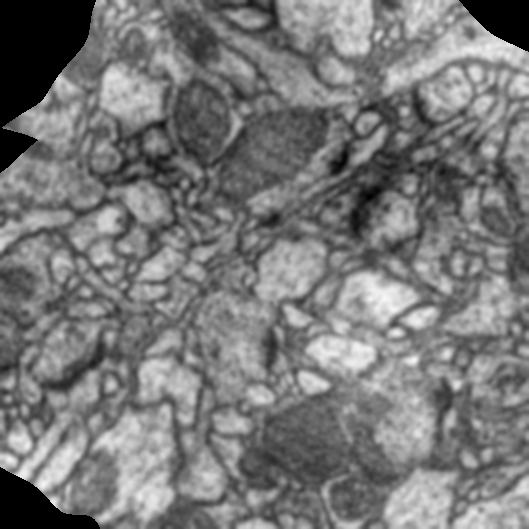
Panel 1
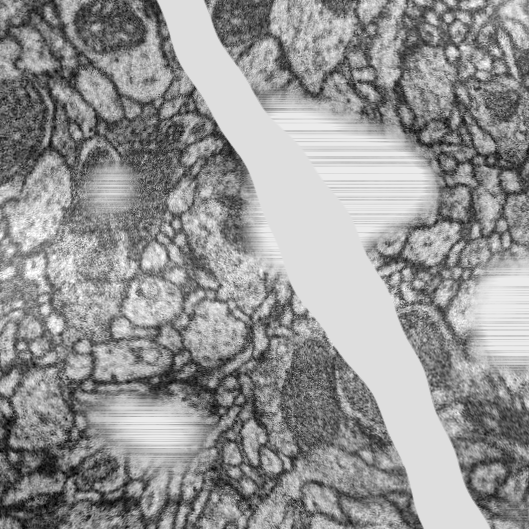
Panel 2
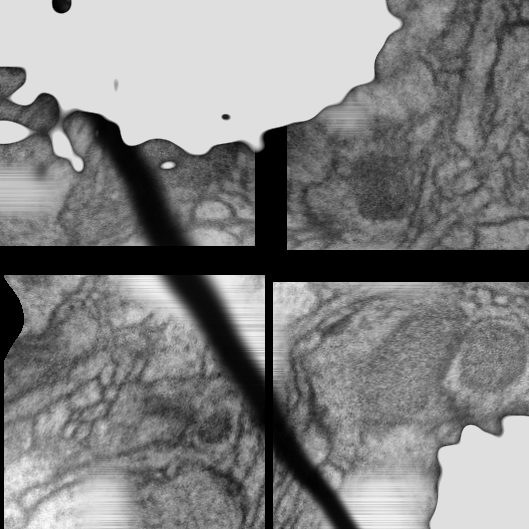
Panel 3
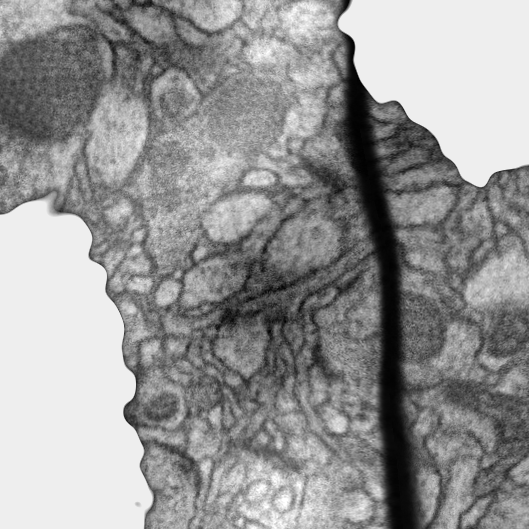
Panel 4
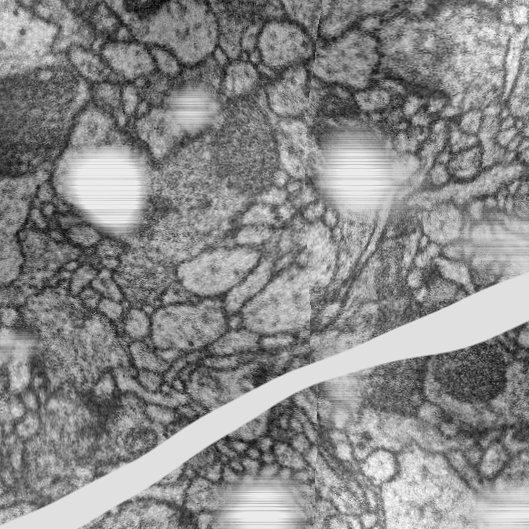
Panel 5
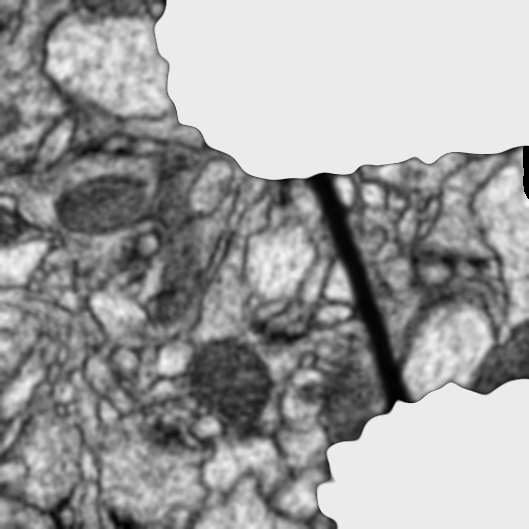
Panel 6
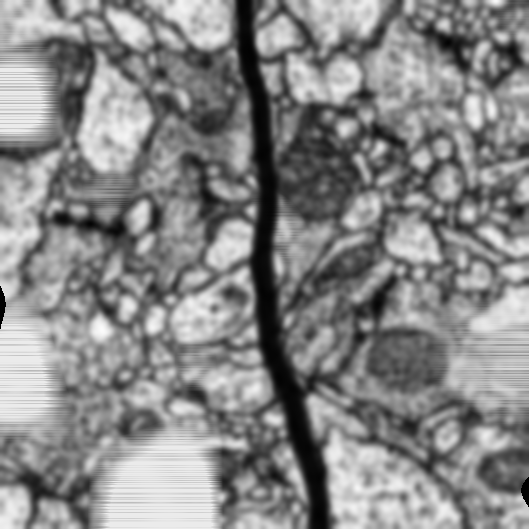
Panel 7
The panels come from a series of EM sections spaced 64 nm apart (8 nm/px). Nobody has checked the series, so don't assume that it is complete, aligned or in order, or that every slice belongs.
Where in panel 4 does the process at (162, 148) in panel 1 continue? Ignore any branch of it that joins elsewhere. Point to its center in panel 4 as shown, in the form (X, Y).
(461, 257)

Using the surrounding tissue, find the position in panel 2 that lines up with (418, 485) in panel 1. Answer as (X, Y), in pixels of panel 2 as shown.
(48, 226)

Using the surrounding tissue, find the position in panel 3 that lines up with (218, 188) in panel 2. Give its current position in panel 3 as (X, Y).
(361, 162)

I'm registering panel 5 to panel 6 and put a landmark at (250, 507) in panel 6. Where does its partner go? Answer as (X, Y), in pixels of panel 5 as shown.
(332, 3)

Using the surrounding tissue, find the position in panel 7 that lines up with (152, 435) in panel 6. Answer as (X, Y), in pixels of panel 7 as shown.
(402, 130)

